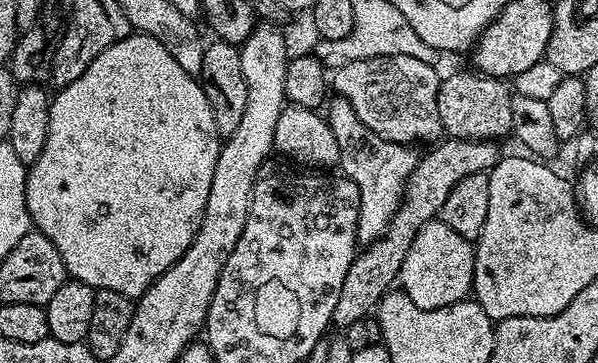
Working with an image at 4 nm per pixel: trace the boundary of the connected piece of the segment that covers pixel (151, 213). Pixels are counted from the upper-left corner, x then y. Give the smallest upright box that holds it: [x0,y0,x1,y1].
[25,34,223,298]

